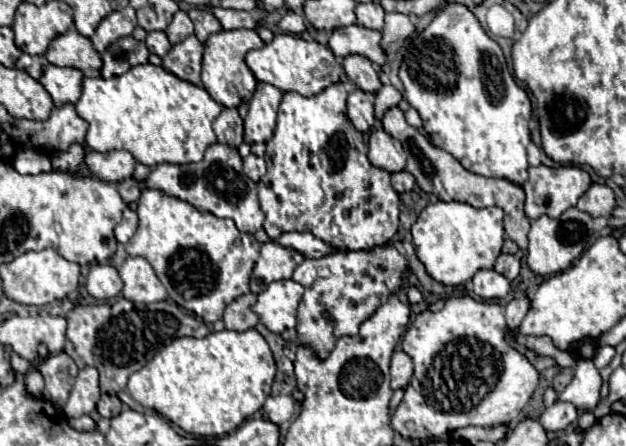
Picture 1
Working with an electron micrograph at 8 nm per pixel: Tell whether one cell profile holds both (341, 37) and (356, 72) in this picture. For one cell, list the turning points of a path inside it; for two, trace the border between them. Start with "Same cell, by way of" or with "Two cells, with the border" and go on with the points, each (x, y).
Two cells, with the border (344, 59), (345, 56), (350, 56), (351, 54), (360, 54), (369, 58), (379, 68)

